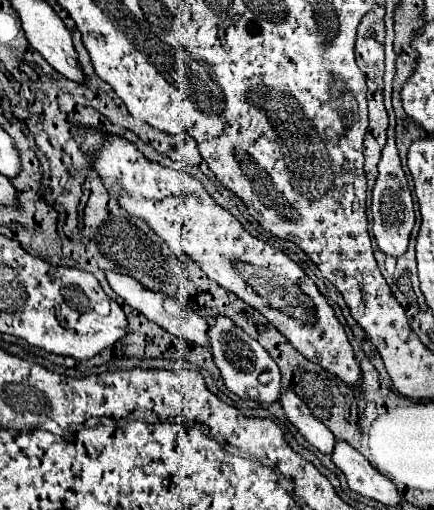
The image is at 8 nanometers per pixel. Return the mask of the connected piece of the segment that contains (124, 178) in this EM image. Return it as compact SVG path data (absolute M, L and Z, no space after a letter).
M74 128L72 136L90 156L94 156L94 168L110 196L114 196L128 214L146 220L174 254L180 256L184 252L208 278L264 314L268 322L272 322L310 362L334 370L334 374L348 386L360 386L362 368L354 358L354 350L342 324L312 278L294 260L282 250L250 236L244 226L228 210L218 206L204 186L190 174L146 160L132 142L120 136L110 138L90 128Z

